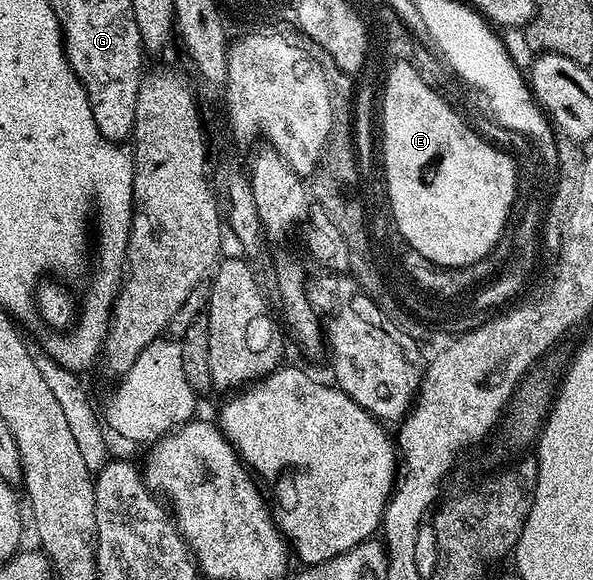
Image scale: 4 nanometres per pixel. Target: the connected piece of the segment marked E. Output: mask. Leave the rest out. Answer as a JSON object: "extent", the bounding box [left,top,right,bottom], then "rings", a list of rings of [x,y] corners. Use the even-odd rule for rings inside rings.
{"extent":[381,67,510,268],"rings":[[[400,67],[391,73],[391,78],[381,85],[381,100],[383,99],[383,115],[381,111],[381,121],[383,117],[383,173],[387,176],[387,188],[385,195],[393,199],[391,204],[391,215],[394,217],[394,223],[399,229],[401,236],[409,239],[409,243],[417,246],[417,251],[432,262],[434,265],[440,265],[444,268],[453,267],[458,261],[474,260],[480,252],[488,249],[491,243],[491,233],[497,231],[503,216],[507,210],[510,200],[510,187],[507,181],[508,171],[504,157],[498,157],[495,149],[486,149],[481,142],[474,141],[471,133],[463,130],[463,125],[457,123],[460,114],[453,111],[451,113],[452,102],[446,101],[443,97],[438,97],[433,90],[427,89],[427,85],[423,81],[419,81],[421,75],[420,70],[407,69]]]}

